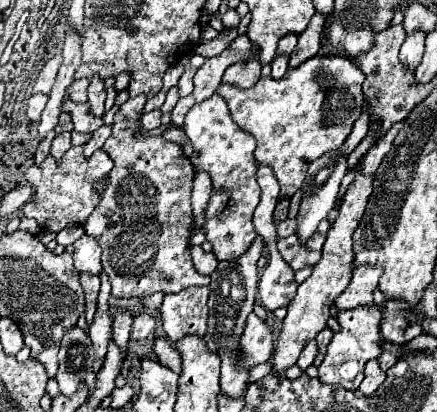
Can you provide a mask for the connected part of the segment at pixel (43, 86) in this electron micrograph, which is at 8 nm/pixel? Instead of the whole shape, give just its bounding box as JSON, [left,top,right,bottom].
[34,55,62,95]

